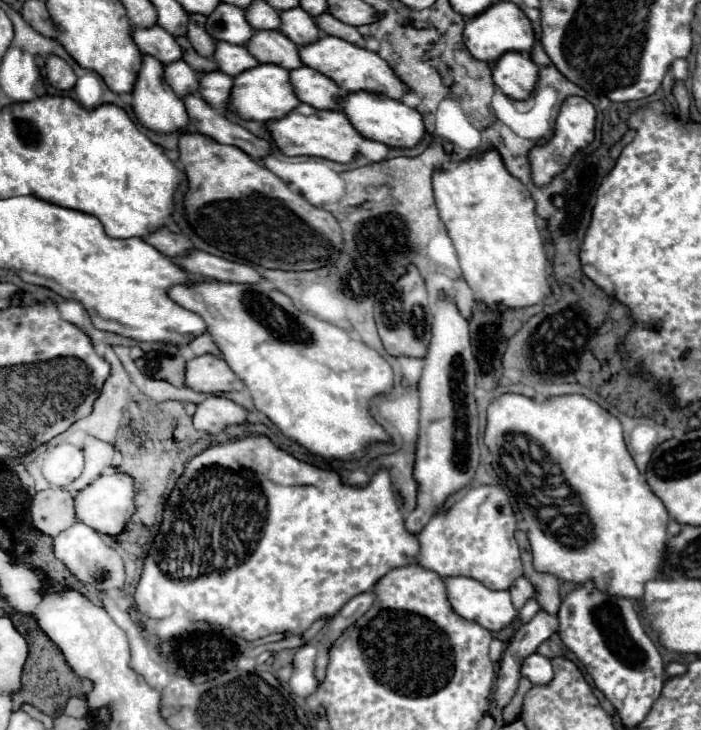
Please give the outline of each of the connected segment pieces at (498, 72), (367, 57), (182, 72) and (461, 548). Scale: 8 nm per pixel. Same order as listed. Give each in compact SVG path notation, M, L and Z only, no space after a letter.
M519 51L503 53L493 65L495 85L511 99L527 99L537 81L537 67Z
M331 35L319 37L315 43L307 43L307 45L299 47L299 57L301 57L303 65L333 79L341 91L347 91L347 93L369 91L369 93L387 95L391 99L399 99L403 93L407 93L407 87L395 77L393 69L377 53L357 47L353 43L347 43L339 37L331 37Z
M183 59L167 63L163 69L165 69L165 81L175 91L175 95L185 97L197 91L197 73L191 67L187 67Z
M497 485L471 487L459 497L449 511L435 513L431 521L417 533L419 553L415 563L435 571L439 577L471 577L489 589L509 589L523 575L515 533L515 501L507 489Z

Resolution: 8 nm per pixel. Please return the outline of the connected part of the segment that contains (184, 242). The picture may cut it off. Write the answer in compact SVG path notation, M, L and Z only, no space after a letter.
M159 227L157 231L149 233L145 237L145 243L153 245L159 253L167 255L167 257L177 257L177 255L183 255L187 253L189 249L193 249L191 241L185 237L185 235L177 235L177 233L171 233L167 227Z

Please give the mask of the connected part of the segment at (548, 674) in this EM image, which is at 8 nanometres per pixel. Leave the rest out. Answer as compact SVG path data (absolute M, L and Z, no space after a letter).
M537 653L529 655L521 665L521 675L527 677L535 685L545 685L545 683L549 683L553 679L551 661L547 657L537 655Z

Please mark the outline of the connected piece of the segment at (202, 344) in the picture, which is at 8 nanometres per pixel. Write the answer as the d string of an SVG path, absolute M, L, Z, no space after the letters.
M207 333L191 339L191 343L187 343L191 347L191 351L195 355L203 355L203 353L213 353L213 355L219 355L219 349L215 347L215 343L211 341L211 337Z

